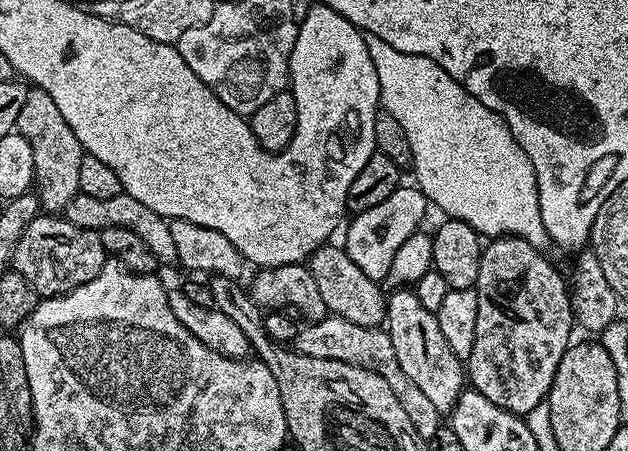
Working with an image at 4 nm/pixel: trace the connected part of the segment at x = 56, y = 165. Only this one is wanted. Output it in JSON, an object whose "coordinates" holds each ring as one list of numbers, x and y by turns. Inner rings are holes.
{"coordinates":[[36,87,30,88,27,100,23,102,23,111,19,111,16,132,22,133,35,151,33,179,35,192,41,201,41,208,46,214,60,214,67,207,74,195,79,192,79,163,83,150,75,131,67,127,67,119,55,107,51,95]]}

